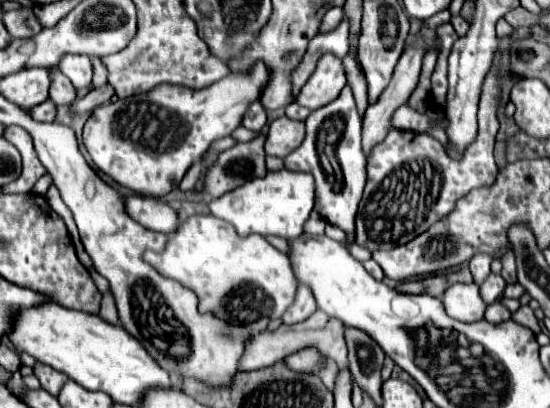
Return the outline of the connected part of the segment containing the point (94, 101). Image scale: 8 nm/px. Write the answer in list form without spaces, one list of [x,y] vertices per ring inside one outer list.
[[[105,83],[105,85],[103,85],[103,87],[99,87],[99,89],[91,89],[83,99],[77,99],[71,107],[73,107],[77,113],[93,111],[95,107],[99,107],[99,105],[107,103],[113,95],[115,95],[115,89],[113,89],[109,83]]]

